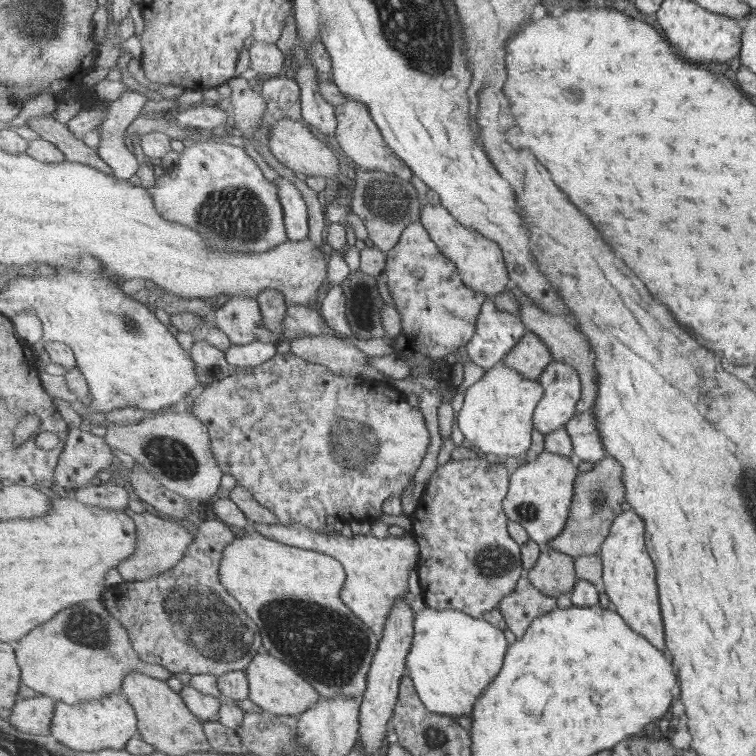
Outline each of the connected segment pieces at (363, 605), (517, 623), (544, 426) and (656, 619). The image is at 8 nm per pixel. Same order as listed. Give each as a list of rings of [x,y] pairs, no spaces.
[[[283,523],[253,525],[266,537],[292,547],[304,548],[329,555],[340,560],[345,566],[348,578],[345,579],[345,588],[341,591],[341,598],[376,632],[380,638],[385,631],[385,623],[389,622],[389,613],[397,599],[405,599],[409,594],[409,572],[420,562],[420,544],[413,533],[407,532],[403,537],[376,538],[372,534],[355,535],[347,538],[340,534],[329,534],[315,530],[301,523],[289,526]]]
[[[523,575],[516,590],[501,601],[498,609],[503,612],[514,636],[520,639],[536,618],[557,609],[557,600],[545,595]]]
[[[553,360],[549,367],[541,374],[539,379],[544,386],[544,399],[537,406],[535,415],[533,415],[533,424],[536,425],[536,431],[545,434],[557,432],[575,416],[577,404],[580,403],[583,396],[582,381],[580,373],[576,372],[570,364]]]
[[[633,510],[623,512],[613,521],[609,538],[601,545],[603,580],[605,592],[615,604],[617,612],[624,617],[631,628],[652,644],[667,652],[665,644],[665,622],[661,610],[660,585],[657,584],[657,566],[649,554],[648,537],[645,536],[645,520]]]

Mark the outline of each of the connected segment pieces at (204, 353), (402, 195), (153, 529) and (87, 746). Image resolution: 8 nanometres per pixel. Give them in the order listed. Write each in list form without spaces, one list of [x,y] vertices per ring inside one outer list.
[[[194,342],[190,354],[193,362],[197,362],[196,374],[201,389],[230,376],[231,363],[226,358],[226,351],[211,346],[209,342]]]
[[[354,165],[356,183],[352,212],[360,216],[369,228],[371,239],[381,250],[390,251],[399,243],[403,231],[420,220],[423,207],[419,202],[419,194],[410,182],[404,182],[399,176],[391,176],[385,172],[366,172]]]
[[[127,510],[134,520],[138,524],[138,539],[137,551],[133,555],[129,556],[129,559],[125,559],[119,563],[118,572],[121,574],[125,581],[145,581],[153,576],[160,575],[169,569],[173,569],[177,563],[181,563],[181,559],[185,557],[187,553],[187,547],[193,543],[194,536],[187,530],[187,524],[177,524],[177,522],[167,520],[161,515],[153,516],[146,511],[141,514],[137,512],[131,512]]]
[[[115,691],[101,699],[87,699],[77,704],[57,700],[50,734],[68,748],[79,752],[95,752],[103,749],[123,750],[139,734],[139,730],[140,718],[133,704],[123,692]]]

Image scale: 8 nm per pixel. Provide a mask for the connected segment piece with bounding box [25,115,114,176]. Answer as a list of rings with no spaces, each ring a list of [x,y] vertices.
[[[53,116],[33,117],[25,120],[25,124],[39,137],[48,142],[53,142],[65,153],[65,161],[79,162],[91,166],[95,170],[114,176],[113,170],[100,157],[98,151],[89,148],[80,136],[69,130],[68,123],[63,124]]]

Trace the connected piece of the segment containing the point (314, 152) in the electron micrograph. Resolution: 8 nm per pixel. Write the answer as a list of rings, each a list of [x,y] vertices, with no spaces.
[[[289,117],[276,119],[271,125],[271,137],[269,137],[268,148],[270,152],[277,158],[278,162],[285,167],[293,169],[308,176],[324,176],[332,178],[337,183],[339,170],[339,157],[335,156],[335,152],[326,144],[326,140],[315,131],[306,122],[296,121]]]

